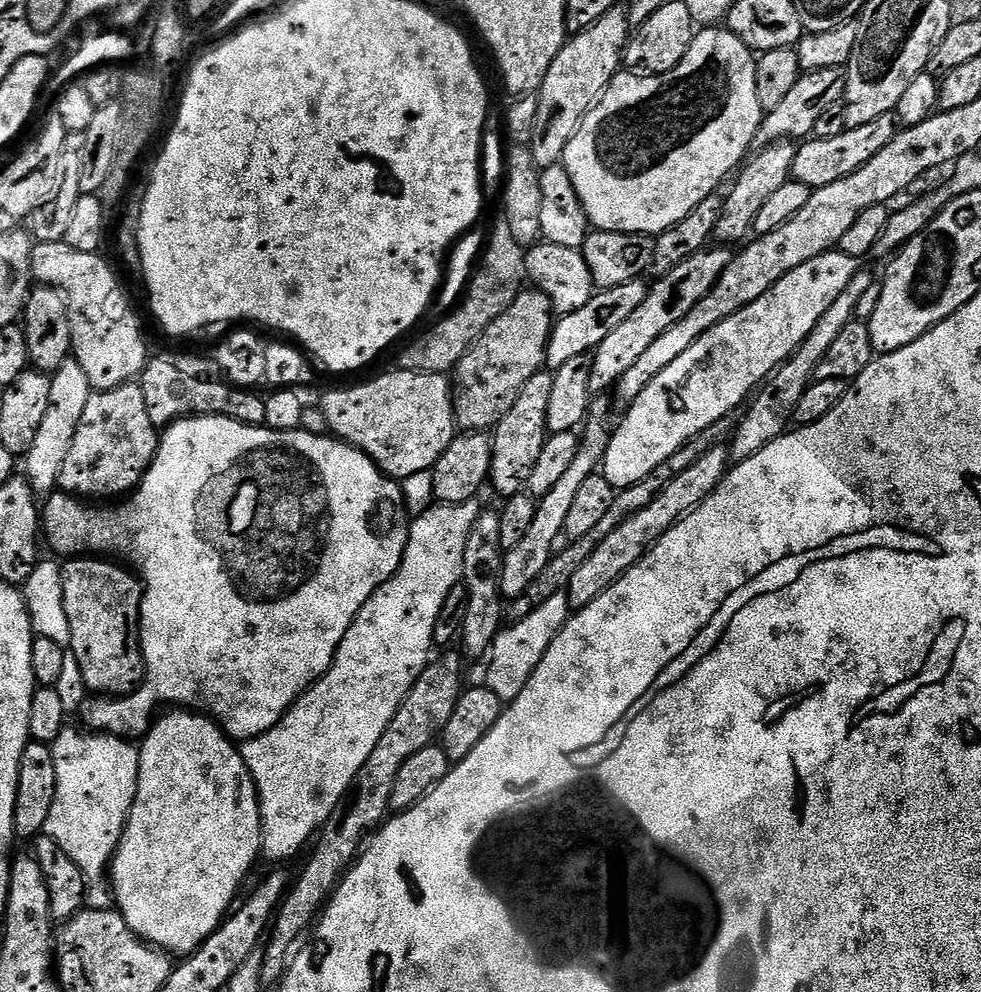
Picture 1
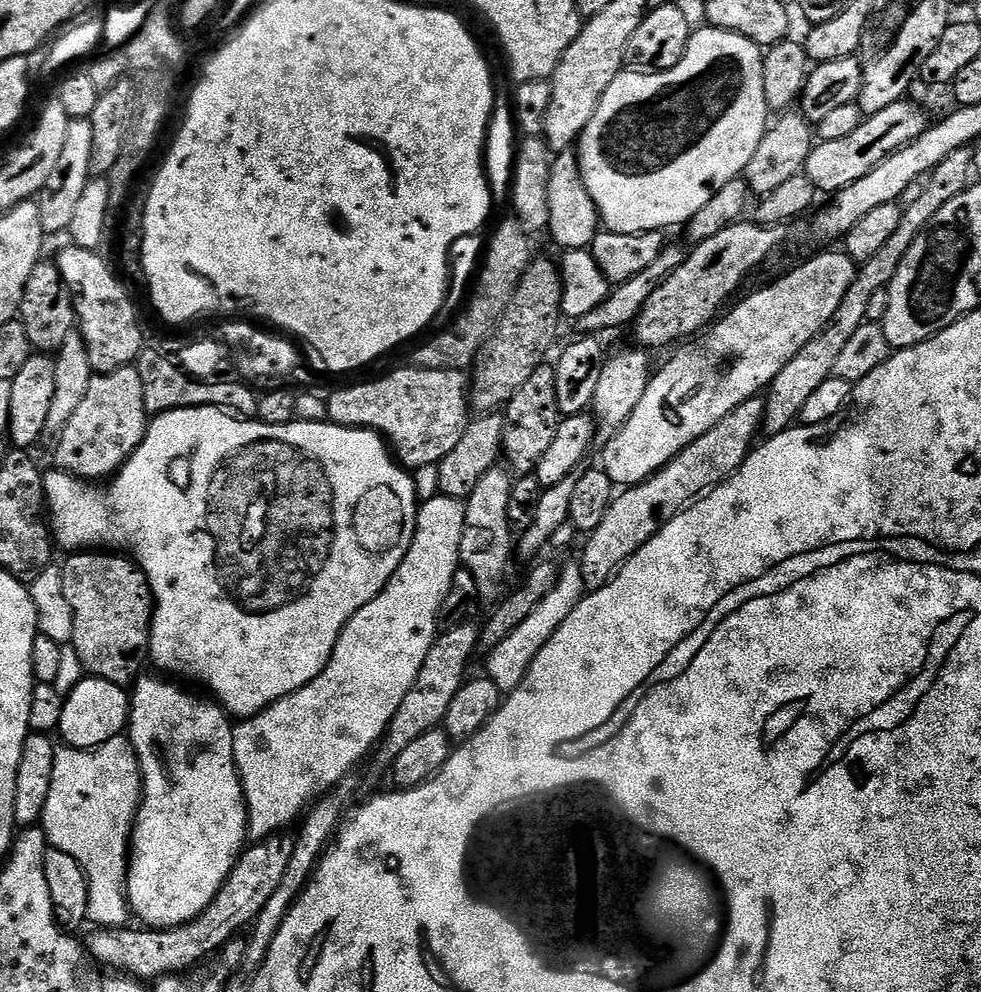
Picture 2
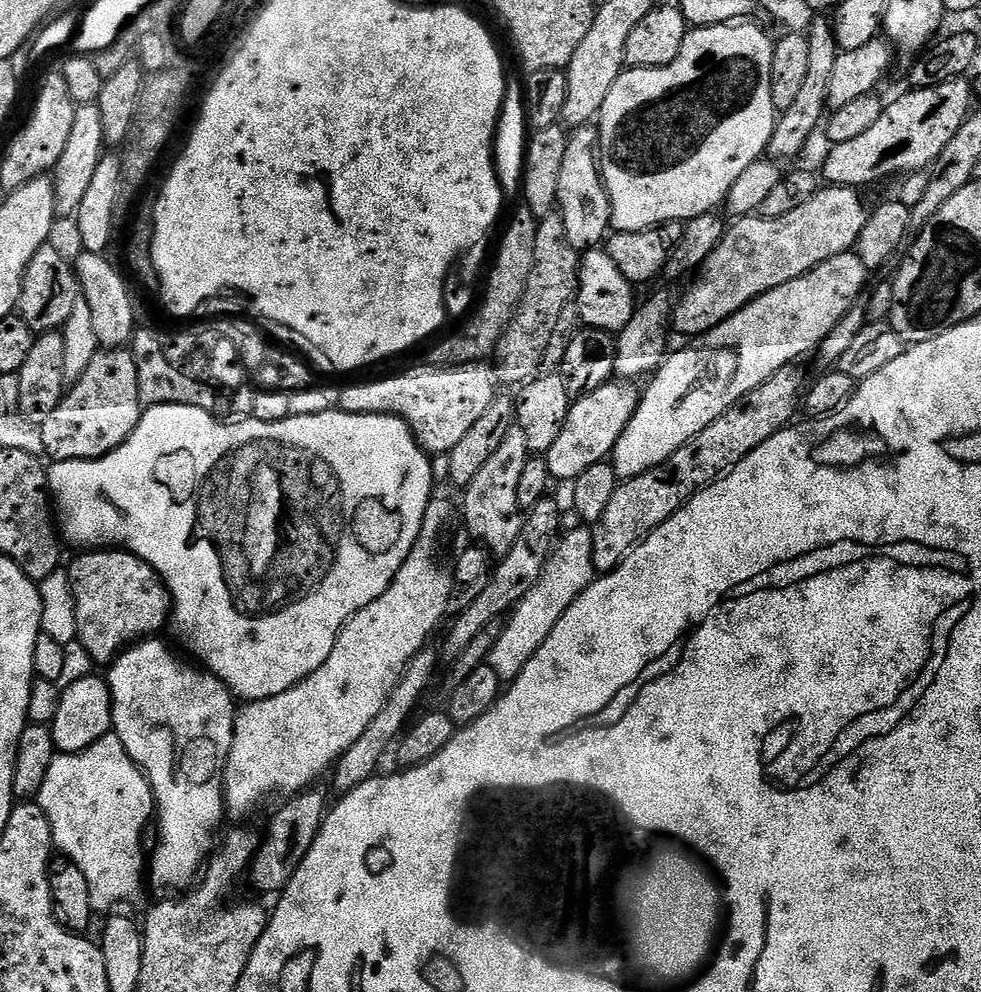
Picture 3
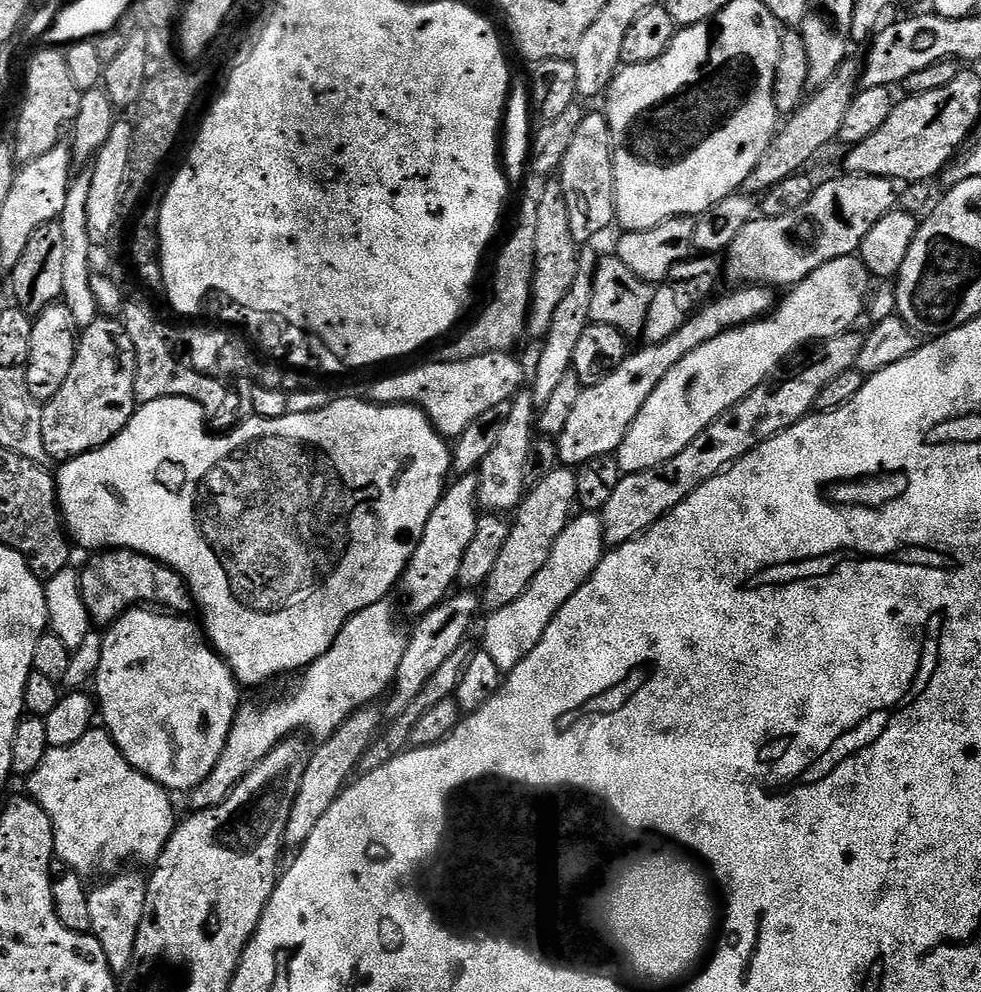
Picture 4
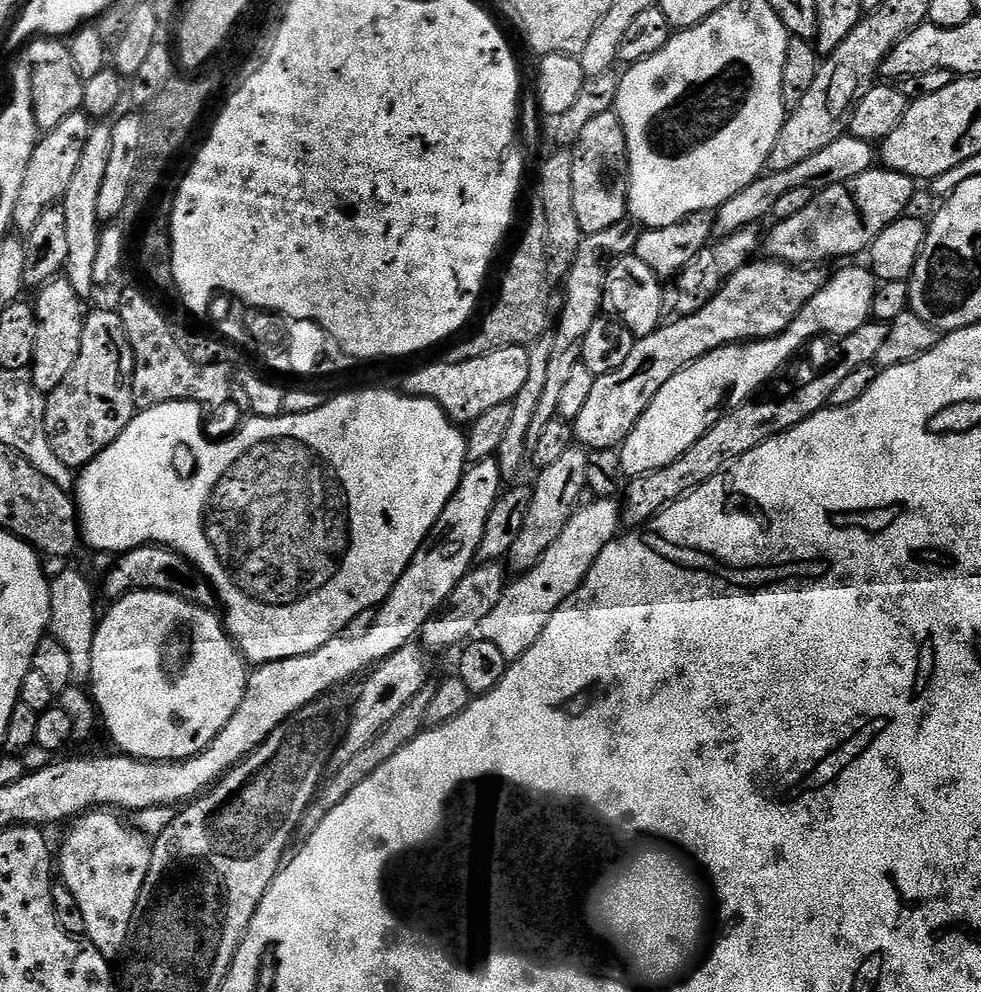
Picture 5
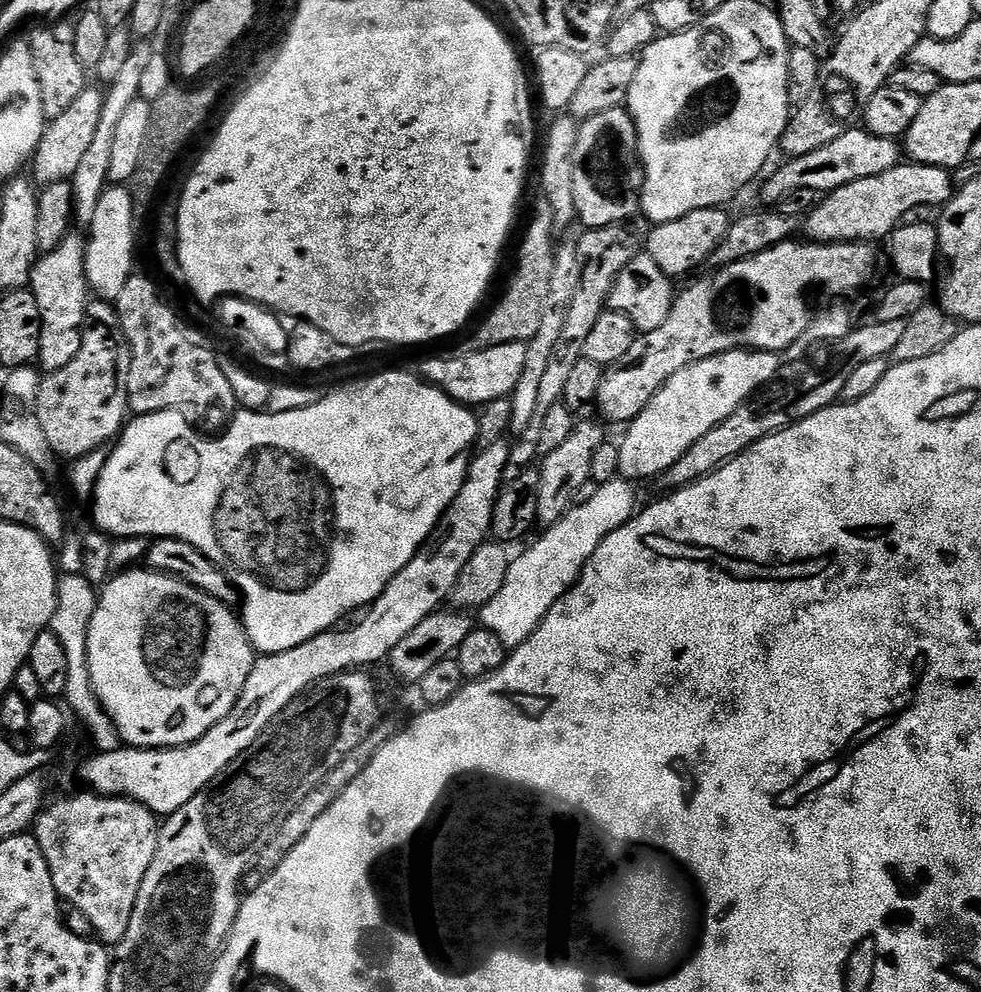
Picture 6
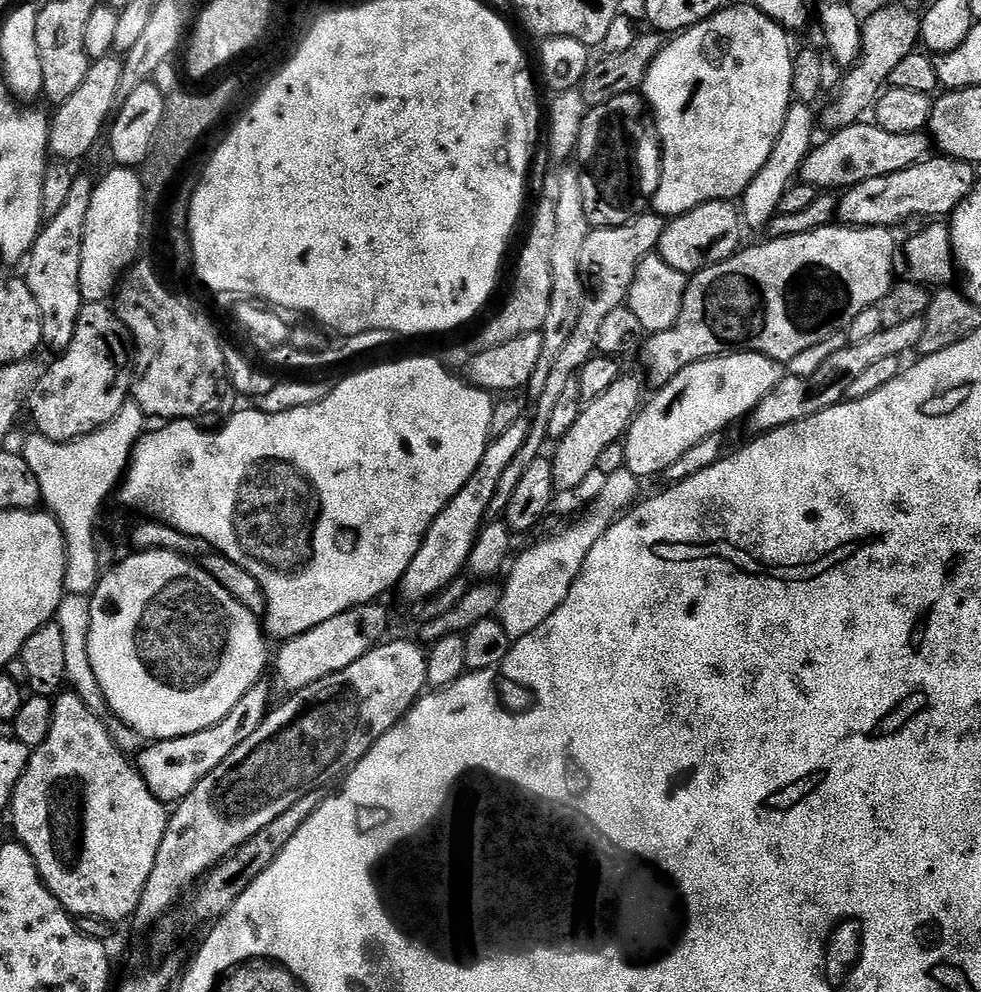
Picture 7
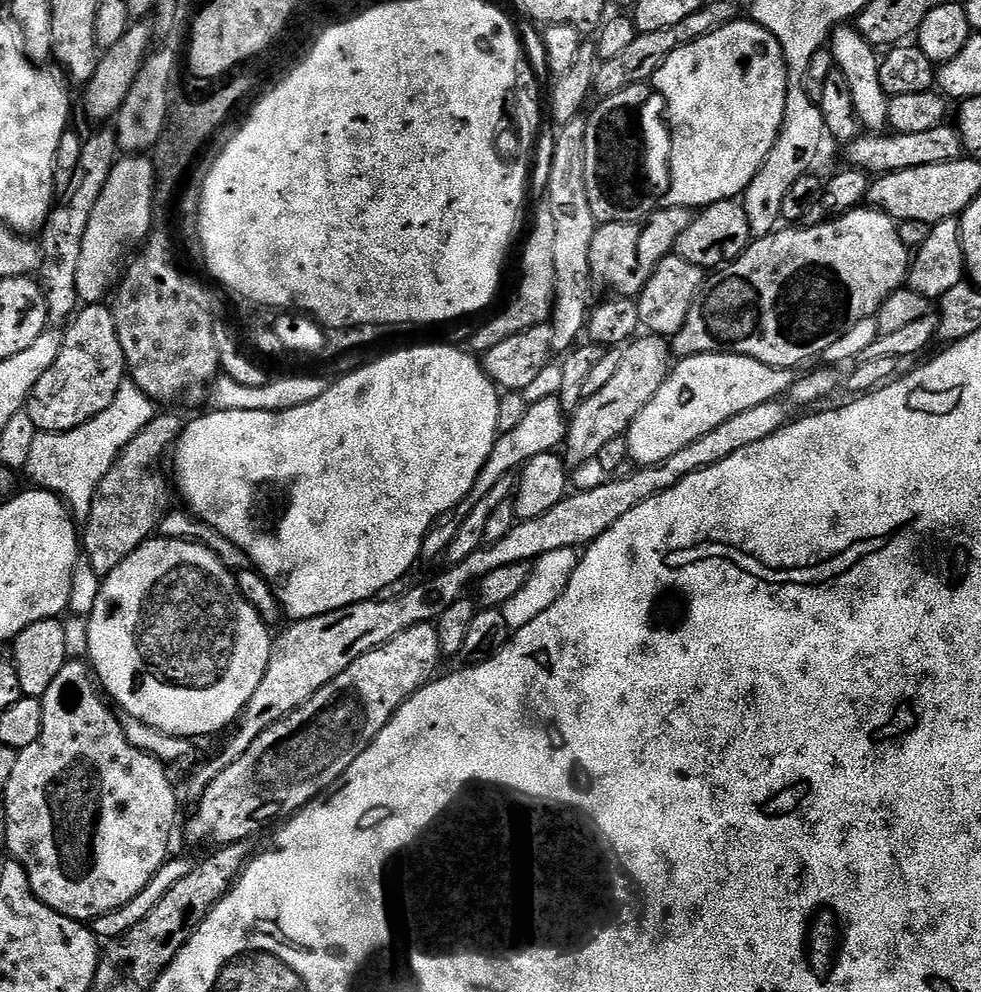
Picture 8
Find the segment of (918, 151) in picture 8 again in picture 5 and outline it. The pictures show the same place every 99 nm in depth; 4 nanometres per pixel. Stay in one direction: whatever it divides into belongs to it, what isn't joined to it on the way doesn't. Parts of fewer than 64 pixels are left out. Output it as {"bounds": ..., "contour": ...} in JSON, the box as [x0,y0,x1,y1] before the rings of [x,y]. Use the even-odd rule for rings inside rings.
{"bounds":[715,134,877,238],"contour":[[[845,134],[842,138],[830,142],[826,150],[818,150],[818,154],[806,158],[806,162],[798,162],[798,166],[790,170],[765,171],[754,182],[750,182],[750,186],[738,190],[734,198],[730,198],[721,208],[715,209],[715,235],[720,238],[732,235],[743,227],[759,225],[762,220],[769,219],[774,210],[774,202],[778,202],[778,198],[783,198],[789,190],[795,190],[798,186],[810,186],[813,190],[819,190],[829,188],[831,184],[850,182],[850,178],[858,178],[858,174],[869,172],[877,160],[877,149],[869,141]]]}

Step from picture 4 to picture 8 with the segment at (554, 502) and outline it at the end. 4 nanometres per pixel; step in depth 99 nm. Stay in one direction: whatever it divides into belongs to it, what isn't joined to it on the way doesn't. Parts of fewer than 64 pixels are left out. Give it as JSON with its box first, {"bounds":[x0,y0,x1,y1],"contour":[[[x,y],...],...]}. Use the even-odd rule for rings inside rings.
{"bounds":[566,334,674,465],"contour":[[[651,334],[637,335],[623,349],[622,363],[618,366],[614,378],[610,378],[610,382],[606,382],[606,386],[602,386],[598,394],[585,395],[584,401],[579,404],[575,412],[571,413],[566,441],[567,459],[573,465],[584,464],[587,460],[595,461],[602,446],[606,446],[614,438],[625,435],[634,418],[642,414],[646,402],[650,402],[650,398],[658,394],[662,382],[666,382],[673,360],[674,353],[665,337]]]}

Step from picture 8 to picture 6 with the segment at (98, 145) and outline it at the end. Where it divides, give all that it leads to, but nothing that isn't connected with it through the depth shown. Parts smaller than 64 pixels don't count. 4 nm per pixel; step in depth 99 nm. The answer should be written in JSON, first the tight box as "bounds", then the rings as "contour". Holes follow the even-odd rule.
{"bounds":[30,235,90,373],"contour":[[[66,235],[62,242],[58,242],[58,246],[54,246],[54,250],[43,253],[32,268],[30,290],[38,302],[38,314],[42,314],[38,364],[45,373],[62,370],[62,366],[74,362],[78,350],[82,350],[84,315],[90,303],[88,275],[84,265],[85,247],[86,240],[83,235]]]}

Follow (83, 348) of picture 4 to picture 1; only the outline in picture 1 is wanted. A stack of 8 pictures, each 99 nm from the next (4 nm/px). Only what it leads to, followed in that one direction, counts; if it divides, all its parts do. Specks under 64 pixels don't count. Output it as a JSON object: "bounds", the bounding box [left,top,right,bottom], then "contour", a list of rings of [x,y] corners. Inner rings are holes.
{"bounds":[56,382,160,502],"contour":[[[129,382],[117,388],[106,390],[105,392],[93,391],[90,402],[86,402],[86,410],[82,414],[82,422],[78,422],[78,434],[74,434],[74,442],[70,442],[70,451],[66,454],[66,462],[62,462],[62,470],[58,474],[56,488],[61,492],[67,492],[70,496],[91,498],[96,502],[107,501],[104,500],[107,496],[116,496],[112,498],[127,497],[129,493],[139,488],[141,478],[146,474],[146,470],[151,466],[152,461],[156,459],[156,451],[159,445],[160,436],[158,435],[157,428],[154,426],[154,422],[150,422],[150,414],[146,414],[146,401],[142,398],[142,390],[140,389],[139,383]]]}

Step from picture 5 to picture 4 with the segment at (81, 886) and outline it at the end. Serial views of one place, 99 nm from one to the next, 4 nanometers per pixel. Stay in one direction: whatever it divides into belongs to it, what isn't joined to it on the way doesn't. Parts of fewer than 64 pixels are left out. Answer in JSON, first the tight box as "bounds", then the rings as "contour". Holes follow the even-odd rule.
{"bounds":[88,870,147,974],"contour":[[[124,870],[105,879],[108,880],[105,884],[93,887],[88,893],[91,935],[95,936],[102,946],[102,954],[106,954],[106,962],[114,974],[127,972],[132,964],[138,926],[142,926],[142,910],[146,910],[147,879],[143,875],[140,877],[136,872],[128,871],[132,870]]]}

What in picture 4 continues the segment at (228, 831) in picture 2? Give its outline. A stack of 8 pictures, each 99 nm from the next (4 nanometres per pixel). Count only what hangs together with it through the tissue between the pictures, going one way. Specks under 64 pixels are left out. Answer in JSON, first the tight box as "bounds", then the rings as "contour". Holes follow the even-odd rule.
{"bounds":[94,606,238,794],"contour":[[[137,606],[129,608],[115,624],[111,625],[110,632],[112,632],[112,636],[105,638],[104,649],[100,652],[100,665],[96,668],[96,692],[94,691],[95,699],[98,701],[99,715],[100,712],[104,715],[103,727],[107,728],[116,745],[120,747],[121,754],[129,760],[133,768],[150,777],[156,784],[168,789],[169,793],[177,794],[176,792],[188,792],[191,788],[192,791],[199,789],[200,784],[214,771],[217,762],[220,761],[220,755],[226,746],[232,723],[238,711],[236,677],[228,669],[228,663],[208,643],[203,627],[197,621],[195,624],[188,616],[178,616],[163,610],[149,610],[147,607]]]}

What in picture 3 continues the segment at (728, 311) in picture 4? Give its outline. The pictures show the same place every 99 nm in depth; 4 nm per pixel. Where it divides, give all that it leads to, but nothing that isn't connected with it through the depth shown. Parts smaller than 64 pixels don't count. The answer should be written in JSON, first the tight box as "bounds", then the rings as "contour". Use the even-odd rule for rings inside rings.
{"bounds":[546,378,642,481],"contour":[[[616,378],[590,394],[573,399],[566,426],[562,426],[562,434],[558,434],[554,446],[550,446],[546,453],[553,481],[574,481],[578,474],[590,470],[590,466],[603,464],[611,457],[618,438],[622,438],[630,418],[640,405],[642,392],[635,386],[637,385],[631,380]]]}

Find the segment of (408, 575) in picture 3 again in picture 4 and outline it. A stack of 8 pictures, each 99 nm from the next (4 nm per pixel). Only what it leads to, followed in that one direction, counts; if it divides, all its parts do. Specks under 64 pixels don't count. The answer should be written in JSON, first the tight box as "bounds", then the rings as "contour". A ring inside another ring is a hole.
{"bounds":[198,598,409,802],"contour":[[[385,598],[374,606],[366,606],[366,610],[355,612],[334,638],[330,650],[308,665],[303,673],[304,681],[293,696],[276,700],[265,708],[256,704],[239,705],[220,761],[199,786],[198,795],[204,802],[229,796],[236,784],[289,736],[307,734],[313,741],[323,742],[359,708],[375,705],[376,699],[392,688],[398,662],[406,654],[409,633],[400,629],[390,601]]]}

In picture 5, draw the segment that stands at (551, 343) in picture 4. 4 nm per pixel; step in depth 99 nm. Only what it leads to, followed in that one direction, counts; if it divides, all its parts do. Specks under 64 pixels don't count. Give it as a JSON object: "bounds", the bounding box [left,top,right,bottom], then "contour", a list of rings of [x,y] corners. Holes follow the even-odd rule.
{"bounds":[528,218,641,445],"contour":[[[625,218],[622,222],[614,222],[614,226],[606,230],[598,230],[598,234],[585,236],[578,246],[576,257],[566,277],[564,288],[564,310],[560,314],[560,321],[555,321],[554,335],[552,336],[552,353],[550,366],[547,367],[546,386],[542,389],[542,398],[538,407],[534,409],[534,418],[528,427],[529,445],[538,442],[543,428],[550,421],[557,419],[558,398],[566,381],[570,378],[570,370],[580,363],[580,347],[594,322],[602,315],[604,306],[604,287],[606,274],[610,267],[610,258],[619,258],[625,255],[626,250],[635,249],[641,229],[631,219]]]}

